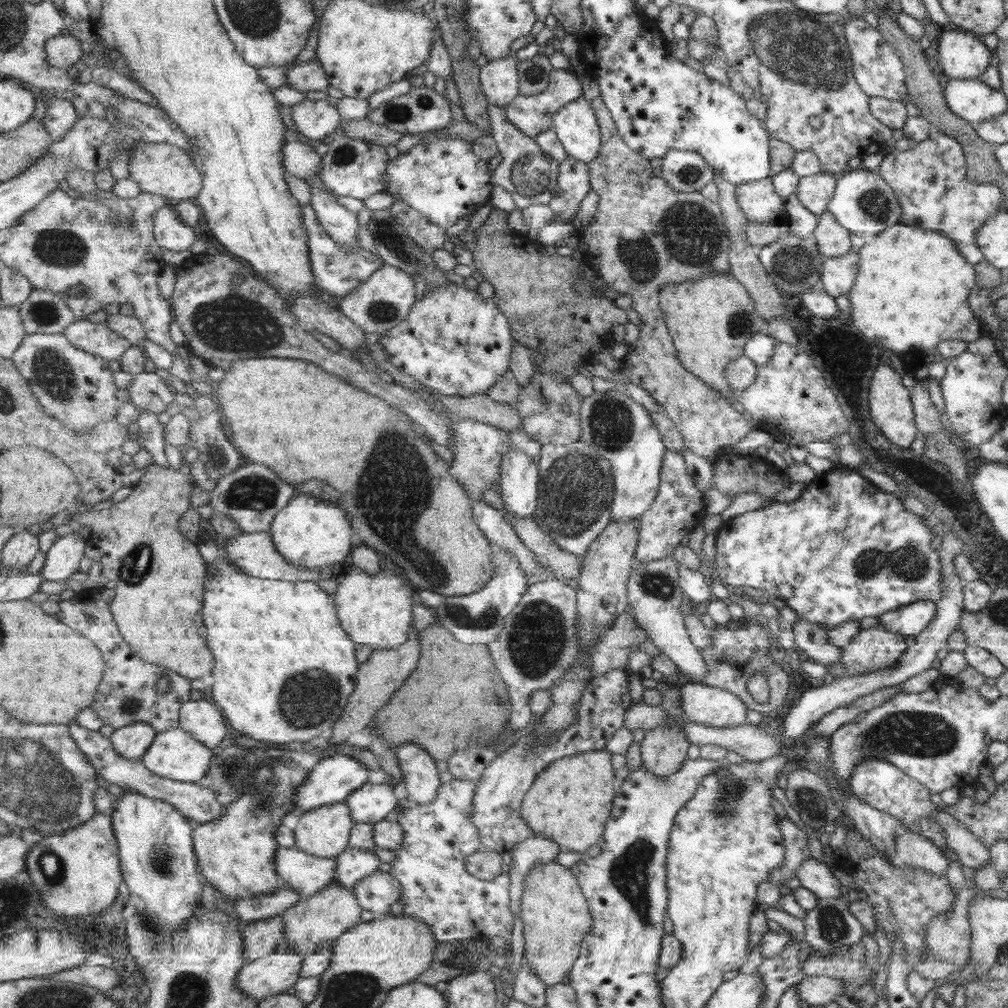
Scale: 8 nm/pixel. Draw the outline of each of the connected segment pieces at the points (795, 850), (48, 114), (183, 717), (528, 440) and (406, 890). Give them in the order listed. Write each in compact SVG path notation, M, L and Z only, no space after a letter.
M779 817L776 820L777 830L782 834L782 847L784 857L782 863L769 872L767 883L777 885L781 881L795 877L795 871L800 867L800 862L810 858L807 849L807 835L801 831L787 817Z
M52 92L42 94L47 102L42 123L49 132L52 141L59 142L73 129L77 123L78 113L74 103L69 100L56 98Z
M204 698L190 700L180 710L180 728L209 748L215 748L227 736L229 730L225 722L219 706Z
M451 414L451 417L453 417L454 445L450 446L450 450L454 455L454 461L450 473L464 486L474 501L482 500L483 492L489 490L494 482L501 483L502 458L504 454L508 454L510 448L523 450L529 456L535 456L542 451L543 444L533 440L533 437L524 430L508 431L485 421L456 418L455 414Z
M453 779L443 783L440 794L431 804L410 804L392 819L404 830L403 844L395 851L396 859L391 862L392 875L402 884L402 912L416 916L433 930L438 946L458 940L475 938L509 938L513 934L512 900L510 899L510 877L495 881L482 881L466 869L466 860L474 852L484 850L480 832L473 822L473 799L477 780Z

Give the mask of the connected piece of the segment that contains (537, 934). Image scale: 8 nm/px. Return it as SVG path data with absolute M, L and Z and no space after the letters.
M558 863L537 865L531 869L526 878L525 890L522 896L521 919L524 924L523 937L525 938L525 957L531 968L548 987L566 982L568 974L579 958L581 945L594 927L591 908L582 891L581 885L573 874L572 868L563 868Z

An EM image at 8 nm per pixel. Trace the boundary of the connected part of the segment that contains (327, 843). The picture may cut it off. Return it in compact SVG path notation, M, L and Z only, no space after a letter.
M346 801L305 811L294 828L296 847L307 854L337 858L350 845L356 823Z

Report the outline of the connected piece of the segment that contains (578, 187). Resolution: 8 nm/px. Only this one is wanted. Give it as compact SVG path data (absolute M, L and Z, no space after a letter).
M572 157L560 163L558 178L561 194L550 202L556 218L563 223L573 220L580 210L581 202L592 191L590 164Z

